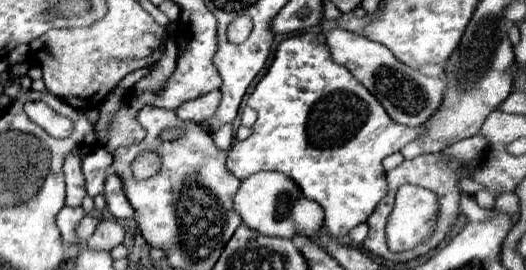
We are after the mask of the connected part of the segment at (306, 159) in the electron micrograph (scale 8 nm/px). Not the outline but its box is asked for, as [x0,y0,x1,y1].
[227,32,423,238]

